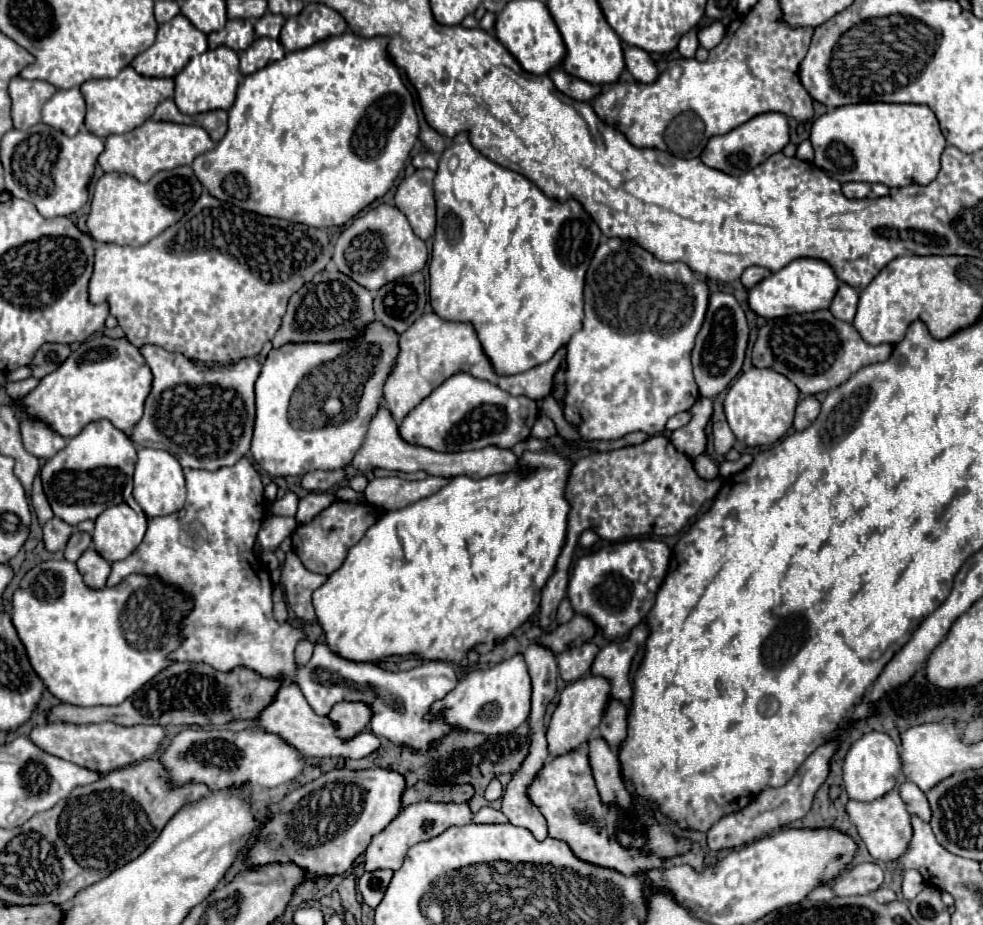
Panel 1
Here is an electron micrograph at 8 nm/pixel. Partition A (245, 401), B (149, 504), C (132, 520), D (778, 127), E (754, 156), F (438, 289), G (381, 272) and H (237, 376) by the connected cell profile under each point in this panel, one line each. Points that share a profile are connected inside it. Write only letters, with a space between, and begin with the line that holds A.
A H
B
C
D E
F
G

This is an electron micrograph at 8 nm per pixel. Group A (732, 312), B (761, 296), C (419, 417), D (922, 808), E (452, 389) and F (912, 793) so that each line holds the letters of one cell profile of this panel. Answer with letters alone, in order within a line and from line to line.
A
B
C E
D F

